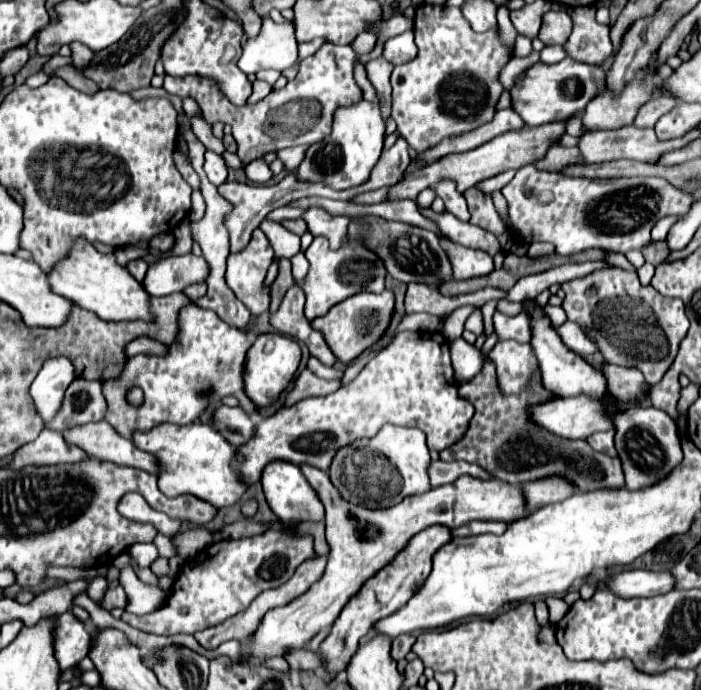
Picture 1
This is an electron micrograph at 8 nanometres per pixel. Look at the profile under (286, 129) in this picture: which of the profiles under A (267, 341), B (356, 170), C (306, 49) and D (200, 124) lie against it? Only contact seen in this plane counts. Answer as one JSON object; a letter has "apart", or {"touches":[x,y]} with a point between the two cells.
{"A":"apart","B":{"touches":[333,120]},"C":{"touches":[314,53]},"D":{"touches":[204,119]}}

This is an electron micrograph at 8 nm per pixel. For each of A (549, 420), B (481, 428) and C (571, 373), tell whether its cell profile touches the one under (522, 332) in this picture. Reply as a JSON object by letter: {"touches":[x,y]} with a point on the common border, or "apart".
{"A":"apart","B":"apart","C":{"touches":[530,323]}}

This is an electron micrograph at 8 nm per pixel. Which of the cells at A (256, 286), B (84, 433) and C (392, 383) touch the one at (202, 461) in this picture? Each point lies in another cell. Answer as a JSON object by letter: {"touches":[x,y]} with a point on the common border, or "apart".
{"A":"apart","B":{"touches":[149,453]},"C":{"touches":[237,470]}}

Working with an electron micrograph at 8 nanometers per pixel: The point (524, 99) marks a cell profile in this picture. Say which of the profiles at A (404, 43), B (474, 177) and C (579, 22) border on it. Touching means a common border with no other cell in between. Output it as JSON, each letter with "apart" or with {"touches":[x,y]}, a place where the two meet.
{"A":"apart","B":{"touches":[546,123]},"C":{"touches":[582,62]}}

